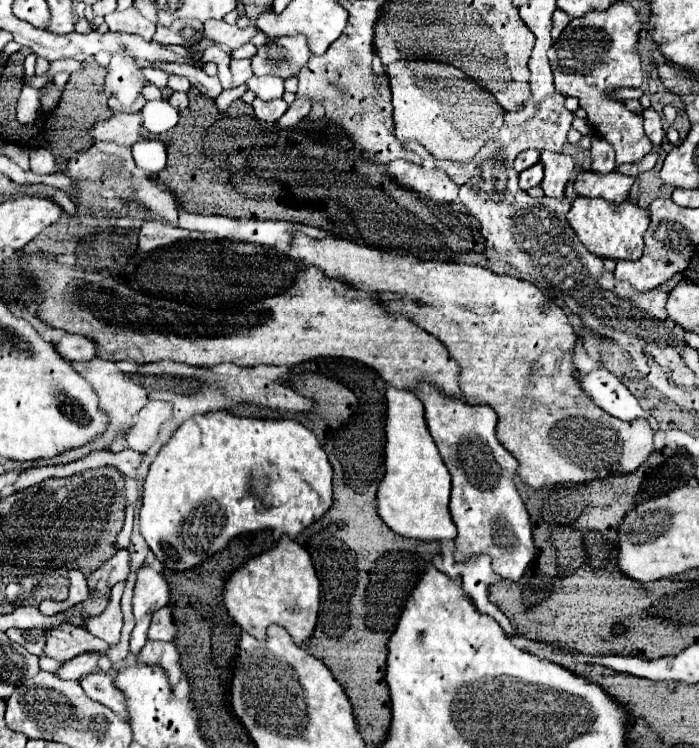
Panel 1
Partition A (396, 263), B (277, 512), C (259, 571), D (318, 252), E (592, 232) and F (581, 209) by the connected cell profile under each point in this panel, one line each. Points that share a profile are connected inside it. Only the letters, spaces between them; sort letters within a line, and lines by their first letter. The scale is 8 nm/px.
A D
B
C
E F

